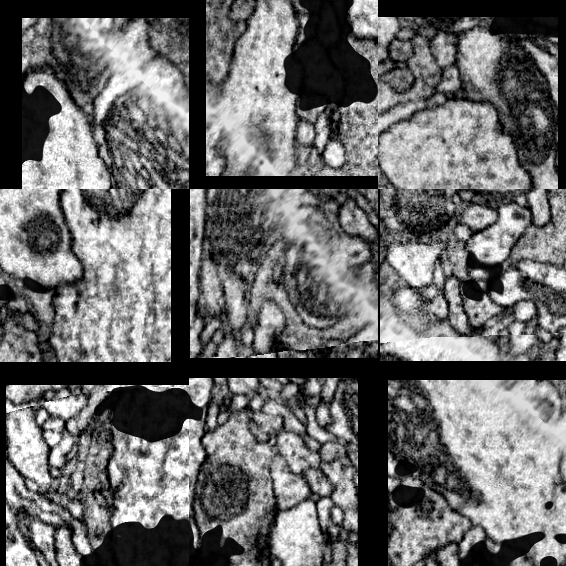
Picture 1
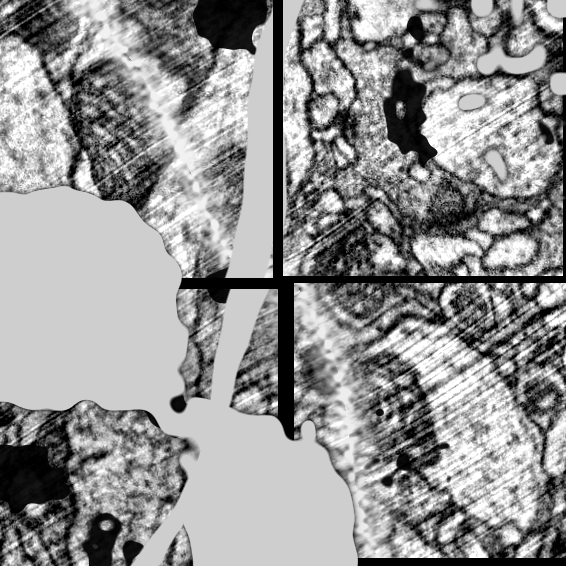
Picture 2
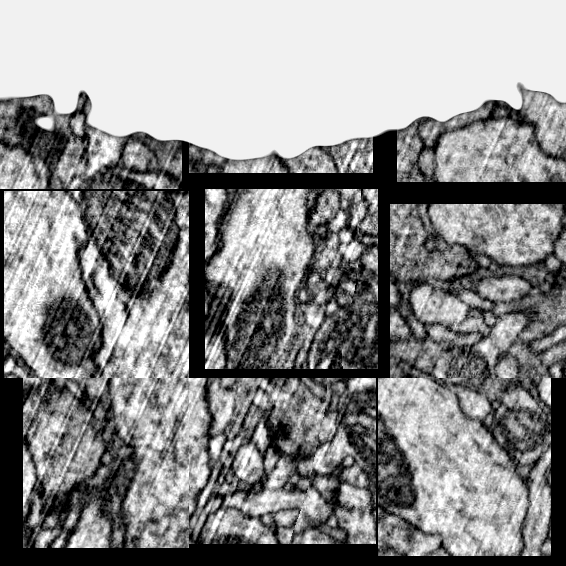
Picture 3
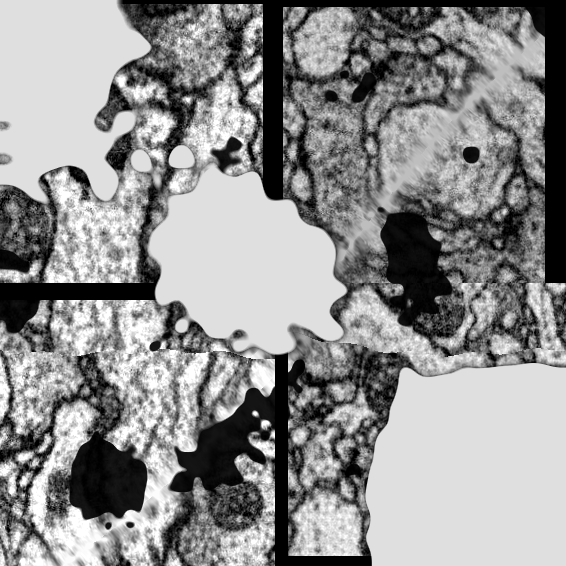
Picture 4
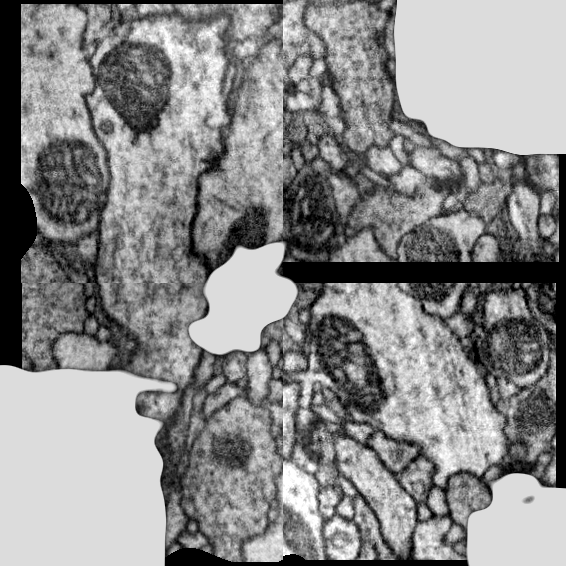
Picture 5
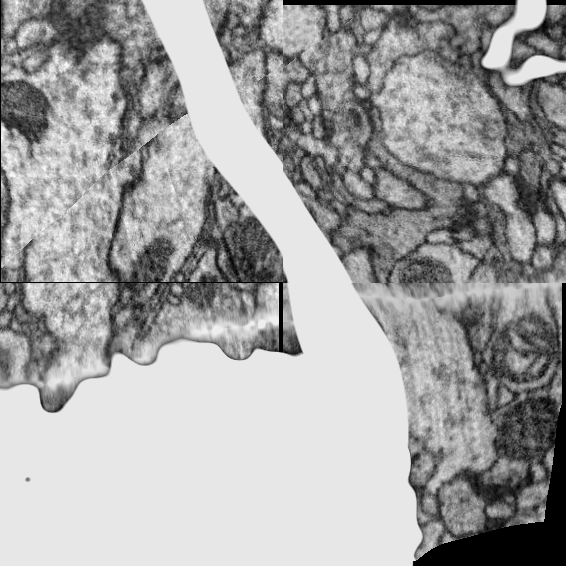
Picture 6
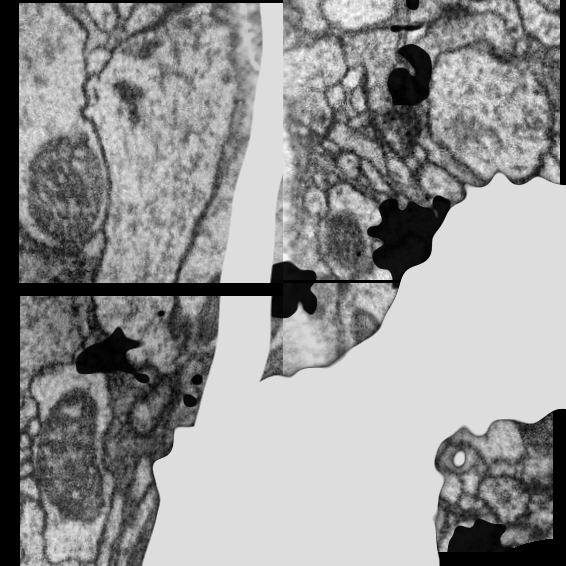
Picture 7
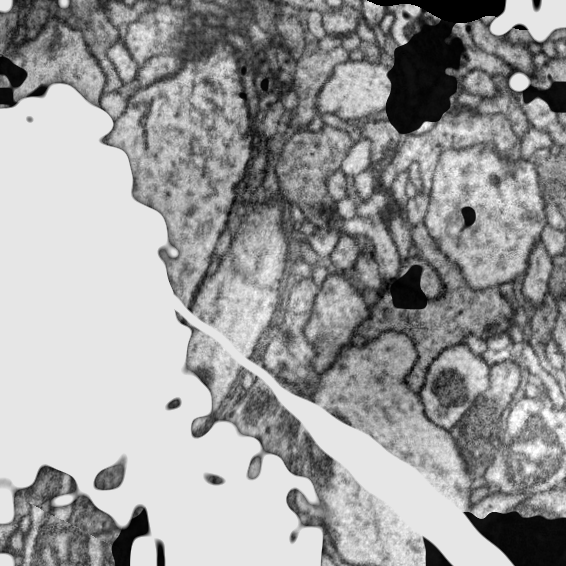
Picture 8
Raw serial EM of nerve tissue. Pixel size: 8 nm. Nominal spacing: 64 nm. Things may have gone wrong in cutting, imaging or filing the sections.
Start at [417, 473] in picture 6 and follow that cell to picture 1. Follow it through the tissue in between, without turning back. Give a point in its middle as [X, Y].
[449, 557]

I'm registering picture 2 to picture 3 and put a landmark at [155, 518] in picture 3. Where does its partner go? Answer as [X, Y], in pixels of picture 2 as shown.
[105, 447]

